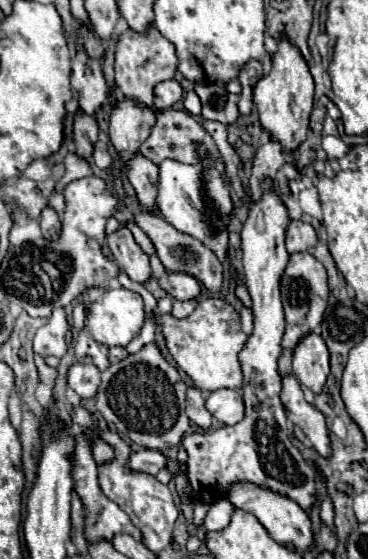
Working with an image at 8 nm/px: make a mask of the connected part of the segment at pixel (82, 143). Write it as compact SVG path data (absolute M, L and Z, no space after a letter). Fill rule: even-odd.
M76 114L76 122L74 122L74 144L76 144L76 154L84 160L92 160L92 152L94 152L94 144L96 142L96 134L98 134L98 124L92 116L84 116L84 114Z

